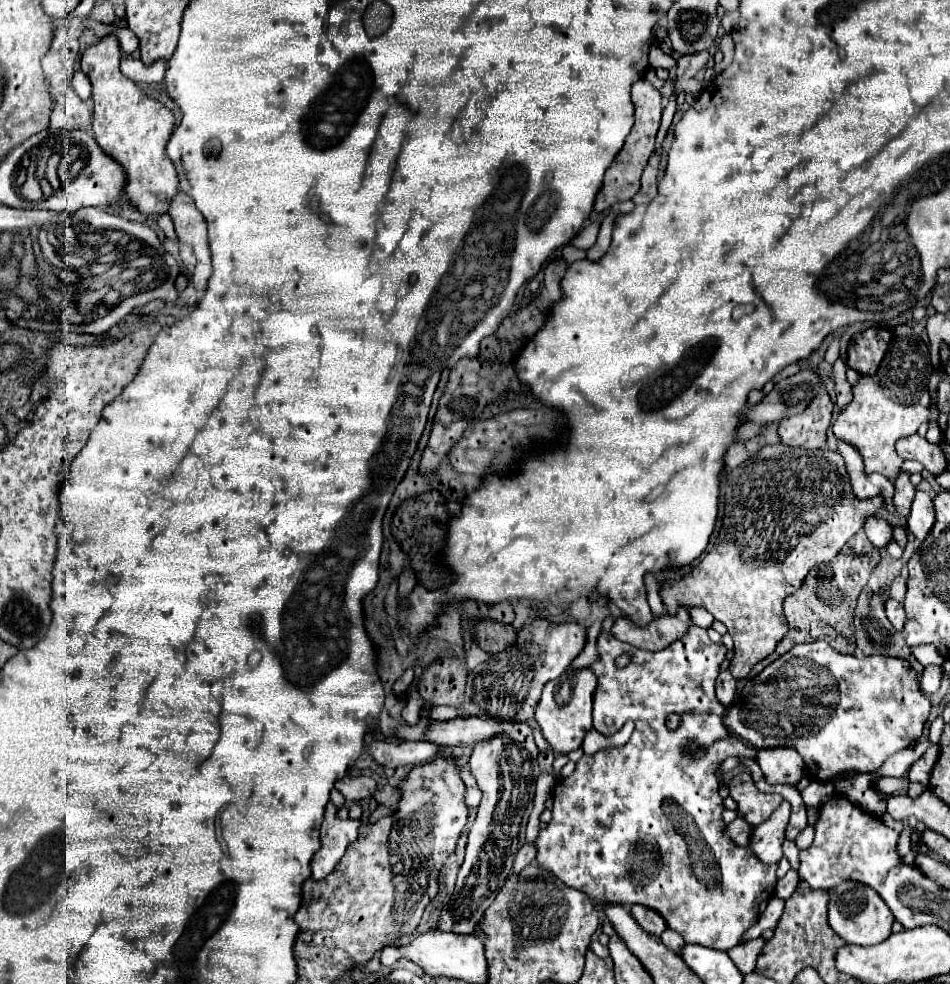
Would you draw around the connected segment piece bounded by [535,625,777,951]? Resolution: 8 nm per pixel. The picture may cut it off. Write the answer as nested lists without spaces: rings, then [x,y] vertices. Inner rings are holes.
[[[689,625],[687,637],[683,637],[681,641],[675,641],[673,645],[669,645],[667,649],[663,649],[659,653],[641,651],[641,649],[635,649],[633,645],[623,645],[621,641],[615,641],[615,637],[611,637],[609,633],[601,633],[599,639],[597,639],[597,645],[599,645],[601,661],[591,665],[591,669],[595,671],[595,675],[599,679],[599,685],[597,685],[595,695],[593,695],[593,727],[599,733],[617,733],[627,721],[633,721],[635,723],[635,731],[633,731],[631,739],[625,745],[601,749],[591,759],[579,759],[575,771],[569,777],[557,781],[557,785],[553,789],[553,819],[551,819],[551,823],[545,829],[541,829],[541,833],[539,833],[537,841],[535,841],[537,863],[543,869],[551,871],[565,885],[583,891],[593,903],[601,903],[601,905],[605,905],[605,903],[615,903],[615,905],[639,903],[639,905],[647,905],[649,909],[655,909],[665,919],[667,927],[677,931],[685,939],[685,943],[699,943],[703,947],[711,947],[711,949],[717,949],[717,951],[727,951],[727,949],[739,945],[741,935],[757,921],[759,903],[769,899],[775,893],[773,889],[775,889],[775,881],[777,881],[775,879],[777,865],[763,865],[761,861],[755,861],[755,857],[751,857],[751,853],[747,853],[747,847],[731,845],[731,841],[727,841],[727,837],[723,837],[723,825],[725,825],[723,819],[721,819],[723,799],[717,793],[715,771],[717,771],[719,763],[725,757],[735,755],[735,757],[755,759],[755,755],[757,755],[755,747],[741,743],[739,737],[733,737],[733,733],[725,727],[725,723],[723,723],[725,707],[719,705],[719,701],[715,699],[715,681],[717,681],[717,675],[719,675],[719,665],[725,659],[727,647],[723,643],[713,643],[707,637],[707,631],[699,629],[695,625]],[[621,655],[629,655],[631,657],[631,663],[627,667],[617,667],[615,665],[615,659],[621,657]],[[671,713],[681,715],[681,725],[679,725],[677,731],[667,731],[667,727],[665,727],[665,719]],[[651,849],[657,851],[657,859],[651,859]]]

